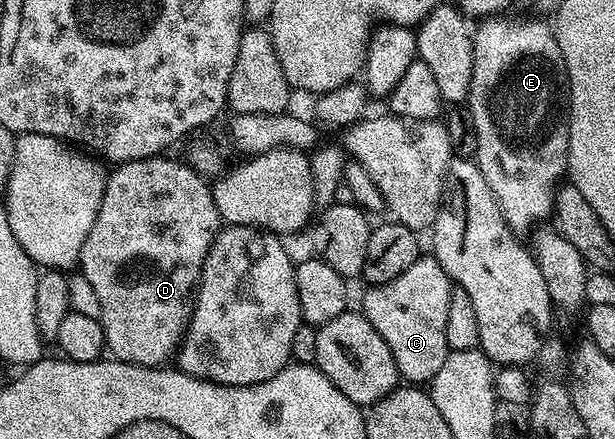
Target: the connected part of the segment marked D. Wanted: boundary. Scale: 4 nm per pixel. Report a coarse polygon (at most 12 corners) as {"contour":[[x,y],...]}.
{"contour":[[172,156],[122,162],[79,273],[113,359],[180,349],[222,229]]}

